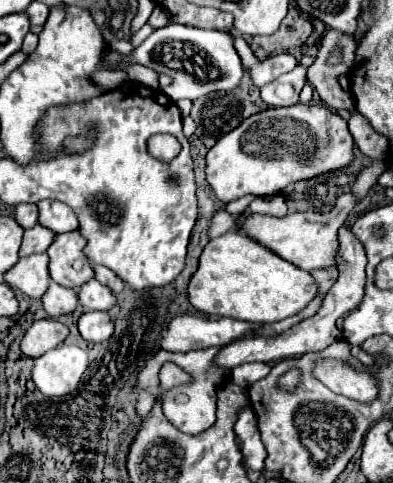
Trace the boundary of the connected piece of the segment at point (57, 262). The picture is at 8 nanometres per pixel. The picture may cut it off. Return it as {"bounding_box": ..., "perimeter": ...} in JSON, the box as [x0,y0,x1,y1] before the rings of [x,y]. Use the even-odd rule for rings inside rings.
{"bounding_box":[47,231,93,289],"perimeter":[[[69,231],[55,235],[51,249],[47,249],[49,255],[49,275],[55,283],[63,287],[77,289],[89,279],[93,279],[93,267],[83,255],[85,241],[79,235],[79,231]],[[75,261],[81,261],[81,269],[75,269]]]}

